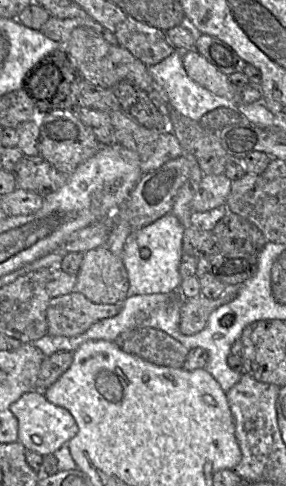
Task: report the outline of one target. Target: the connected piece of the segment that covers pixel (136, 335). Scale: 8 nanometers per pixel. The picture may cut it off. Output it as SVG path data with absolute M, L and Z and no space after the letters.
M154 328L128 330L114 342L122 351L164 367L182 368L189 353L179 341Z

